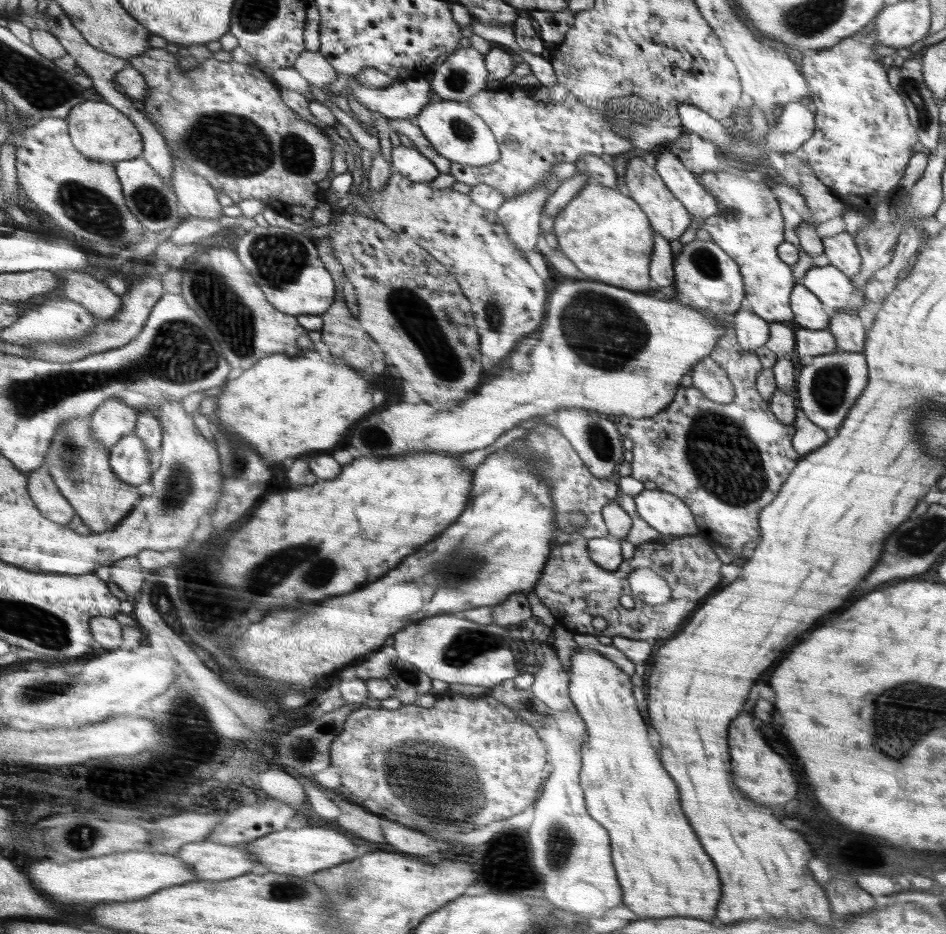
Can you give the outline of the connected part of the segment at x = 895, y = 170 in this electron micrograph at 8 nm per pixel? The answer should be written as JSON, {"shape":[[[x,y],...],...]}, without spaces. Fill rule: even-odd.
{"shape":[[[871,27],[842,39],[830,48],[816,51],[802,59],[801,73],[804,75],[812,104],[816,106],[815,130],[800,148],[800,154],[807,160],[818,180],[836,194],[847,208],[864,212],[868,218],[874,216],[878,204],[886,198],[896,198],[900,180],[906,172],[910,157],[915,154],[912,147],[918,142],[914,126],[910,124],[906,106],[888,80],[888,71],[882,64],[882,56],[876,53],[879,40]],[[876,194],[876,202],[866,198]]]}

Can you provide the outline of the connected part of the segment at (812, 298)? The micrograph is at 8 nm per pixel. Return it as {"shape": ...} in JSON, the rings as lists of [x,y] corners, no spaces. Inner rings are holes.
{"shape":[[[797,282],[792,289],[790,298],[793,320],[799,327],[809,329],[826,329],[831,321],[823,309],[820,299],[808,288]]]}

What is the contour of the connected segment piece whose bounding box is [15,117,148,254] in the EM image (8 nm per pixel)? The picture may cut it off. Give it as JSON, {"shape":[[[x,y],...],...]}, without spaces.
{"shape":[[[49,117],[34,122],[28,130],[28,140],[24,140],[24,148],[15,148],[15,168],[23,198],[92,250],[118,254],[124,248],[133,248],[148,235],[131,213],[132,208],[127,207],[128,196],[123,196],[114,164],[84,156],[71,141],[66,119]]]}

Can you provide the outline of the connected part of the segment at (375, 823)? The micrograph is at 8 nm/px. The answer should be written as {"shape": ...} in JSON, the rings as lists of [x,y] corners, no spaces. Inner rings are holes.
{"shape":[[[318,785],[318,788],[328,797],[332,798],[337,806],[340,806],[340,816],[338,816],[338,824],[350,832],[356,832],[356,836],[364,836],[366,840],[384,844],[382,838],[382,828],[380,826],[380,818],[366,812],[360,802],[354,802],[354,799],[345,793],[336,795],[332,789],[328,789]],[[350,800],[350,802],[346,802]],[[362,806],[362,808],[360,808]]]}

